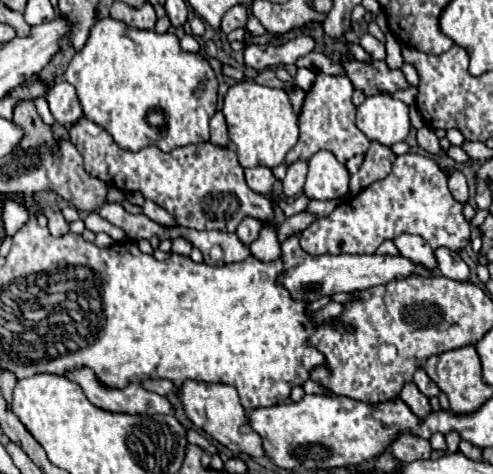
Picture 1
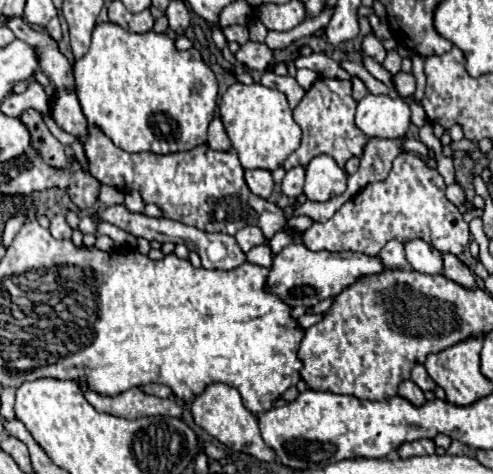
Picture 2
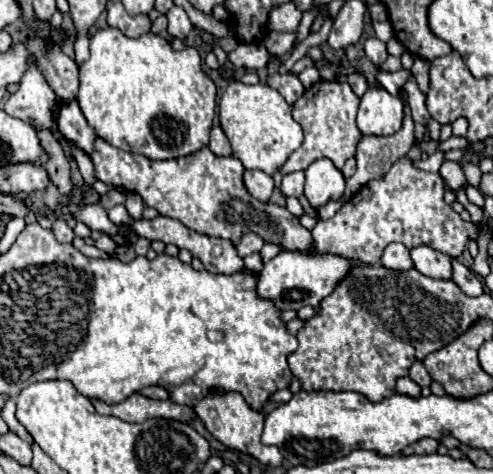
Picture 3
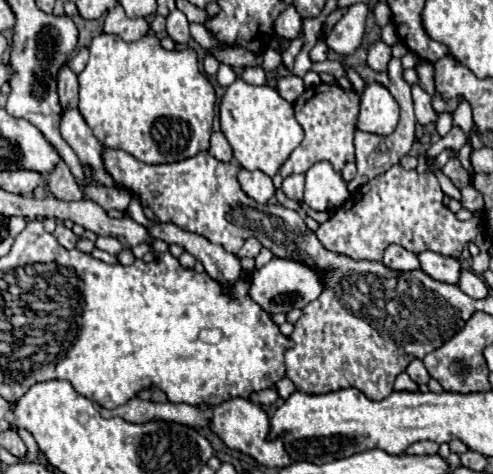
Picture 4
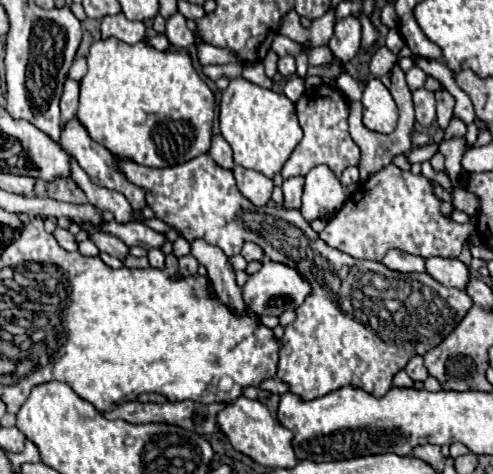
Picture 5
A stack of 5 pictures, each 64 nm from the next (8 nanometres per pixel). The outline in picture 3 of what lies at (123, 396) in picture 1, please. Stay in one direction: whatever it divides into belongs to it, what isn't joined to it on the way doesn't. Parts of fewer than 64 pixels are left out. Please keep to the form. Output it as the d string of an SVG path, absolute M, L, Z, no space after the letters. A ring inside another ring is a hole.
M140 392L130 394L126 400L118 404L106 404L96 398L90 398L90 402L98 414L116 416L126 422L140 422L146 418L170 418L170 420L190 422L194 418L194 410L190 406L180 406L172 400L152 400L142 396Z

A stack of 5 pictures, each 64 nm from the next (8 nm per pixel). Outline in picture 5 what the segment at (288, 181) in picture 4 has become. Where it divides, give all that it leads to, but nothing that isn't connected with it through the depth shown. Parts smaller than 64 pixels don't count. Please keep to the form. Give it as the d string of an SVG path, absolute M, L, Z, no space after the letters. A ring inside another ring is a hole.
M294 176L284 180L282 190L284 190L284 208L300 208L300 198L302 198L302 188L304 188L304 176Z

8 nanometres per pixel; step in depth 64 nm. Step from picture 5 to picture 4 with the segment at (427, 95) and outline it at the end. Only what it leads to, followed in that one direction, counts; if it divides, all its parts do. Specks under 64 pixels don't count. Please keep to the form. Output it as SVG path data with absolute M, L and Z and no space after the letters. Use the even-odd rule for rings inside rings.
M418 84L412 86L412 98L414 98L414 112L416 120L420 124L432 124L436 120L436 112L432 110L430 104L430 94L426 94Z

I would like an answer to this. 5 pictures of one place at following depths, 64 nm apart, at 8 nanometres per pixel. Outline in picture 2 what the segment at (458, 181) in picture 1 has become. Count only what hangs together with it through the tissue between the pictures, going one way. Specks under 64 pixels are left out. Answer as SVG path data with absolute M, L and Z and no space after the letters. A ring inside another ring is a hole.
M458 182L450 184L450 186L446 188L446 198L448 198L450 202L454 202L456 206L464 204L464 202L466 202L466 194L464 194L464 188L462 188Z

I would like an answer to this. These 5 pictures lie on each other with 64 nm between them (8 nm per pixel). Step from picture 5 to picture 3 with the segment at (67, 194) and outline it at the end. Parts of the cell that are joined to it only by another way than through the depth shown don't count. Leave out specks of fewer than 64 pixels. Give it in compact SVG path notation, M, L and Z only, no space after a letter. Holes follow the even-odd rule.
M36 130L40 144L48 156L48 162L44 162L44 168L48 170L52 182L58 186L58 190L62 194L72 194L72 180L70 180L70 164L68 158L64 154L64 148L60 146L60 142L52 136L50 130Z

